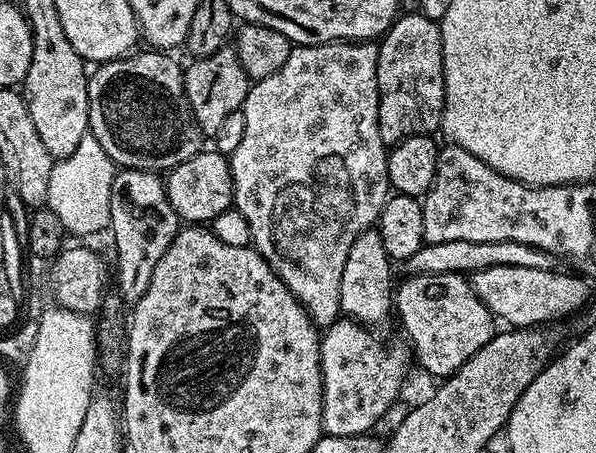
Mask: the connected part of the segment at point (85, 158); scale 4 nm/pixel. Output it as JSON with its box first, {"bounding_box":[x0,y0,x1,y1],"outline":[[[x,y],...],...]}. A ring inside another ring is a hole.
{"bounding_box":[45,134,116,235],"outline":[[[87,134],[76,145],[76,153],[57,160],[52,169],[52,177],[48,177],[48,197],[45,206],[60,217],[67,232],[78,235],[94,235],[97,231],[105,232],[110,226],[110,190],[114,180],[116,165],[100,149],[100,141]]]}

